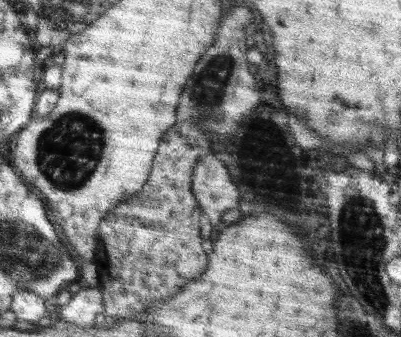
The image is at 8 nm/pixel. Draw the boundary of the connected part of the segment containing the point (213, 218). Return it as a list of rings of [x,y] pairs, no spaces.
[[[218,156],[196,161],[196,200],[204,207],[208,229],[221,227],[224,208],[238,207],[238,188],[232,184],[231,174]]]

